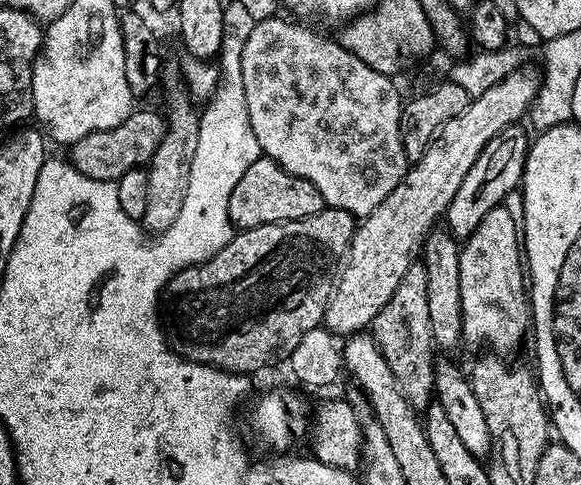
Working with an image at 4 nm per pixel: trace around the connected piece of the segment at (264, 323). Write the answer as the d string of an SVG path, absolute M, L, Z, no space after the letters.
M324 207L316 215L305 217L299 221L277 221L268 223L260 227L243 229L235 232L223 249L216 251L212 259L202 261L199 265L193 265L187 269L182 269L176 276L170 280L168 286L168 300L165 302L164 309L174 316L174 337L172 333L172 348L174 352L179 353L184 359L195 361L201 365L211 365L217 369L223 369L229 373L244 373L254 375L257 369L270 369L273 365L289 362L292 351L300 343L300 338L313 329L319 328L323 324L326 315L326 304L330 302L332 292L332 277L330 281L330 268L347 256L350 248L350 240L354 238L356 228L356 218L354 214L343 209L331 209Z

